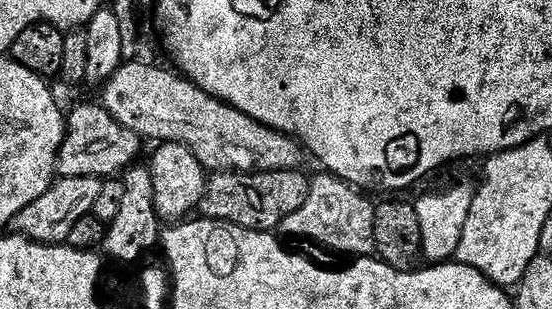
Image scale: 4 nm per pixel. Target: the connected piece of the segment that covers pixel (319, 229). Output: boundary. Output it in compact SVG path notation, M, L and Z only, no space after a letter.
M329 173L321 174L311 178L307 201L296 213L283 220L281 234L295 235L298 239L311 239L330 251L339 251L342 255L350 255L349 257L373 256L376 252L375 204L369 203L366 200L369 198L352 184Z

